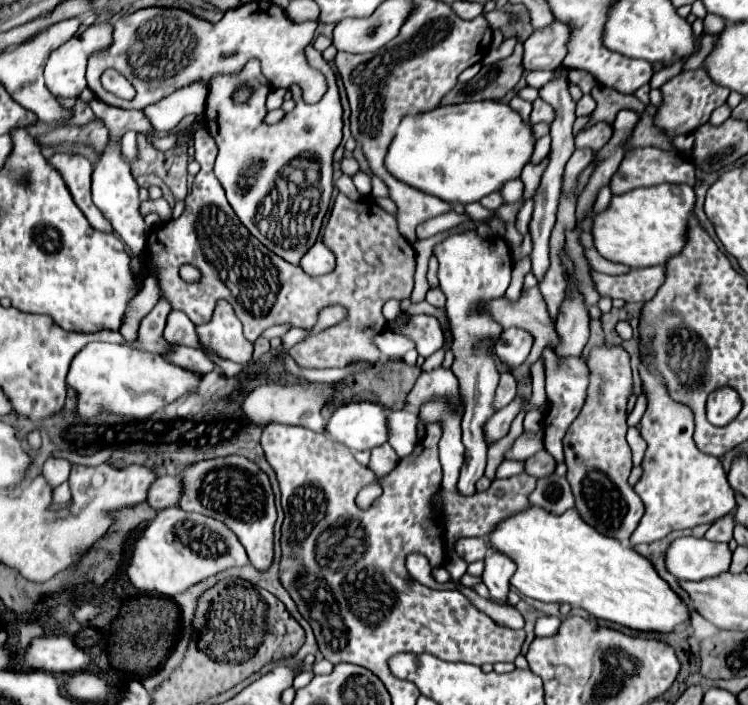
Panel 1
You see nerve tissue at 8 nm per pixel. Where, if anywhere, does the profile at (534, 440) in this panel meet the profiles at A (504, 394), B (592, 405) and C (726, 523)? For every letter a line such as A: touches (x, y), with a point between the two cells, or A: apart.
A: apart
B: apart
C: apart

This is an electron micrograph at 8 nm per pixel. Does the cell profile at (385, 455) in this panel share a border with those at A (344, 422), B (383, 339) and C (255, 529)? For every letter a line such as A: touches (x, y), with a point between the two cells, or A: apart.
A: touches (379, 445)
B: apart
C: apart

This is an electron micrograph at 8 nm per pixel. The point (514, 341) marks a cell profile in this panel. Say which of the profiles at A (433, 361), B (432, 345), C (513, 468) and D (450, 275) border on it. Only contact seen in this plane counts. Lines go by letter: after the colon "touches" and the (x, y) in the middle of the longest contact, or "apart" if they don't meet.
A: apart
B: apart
C: apart
D: touches (498, 339)

